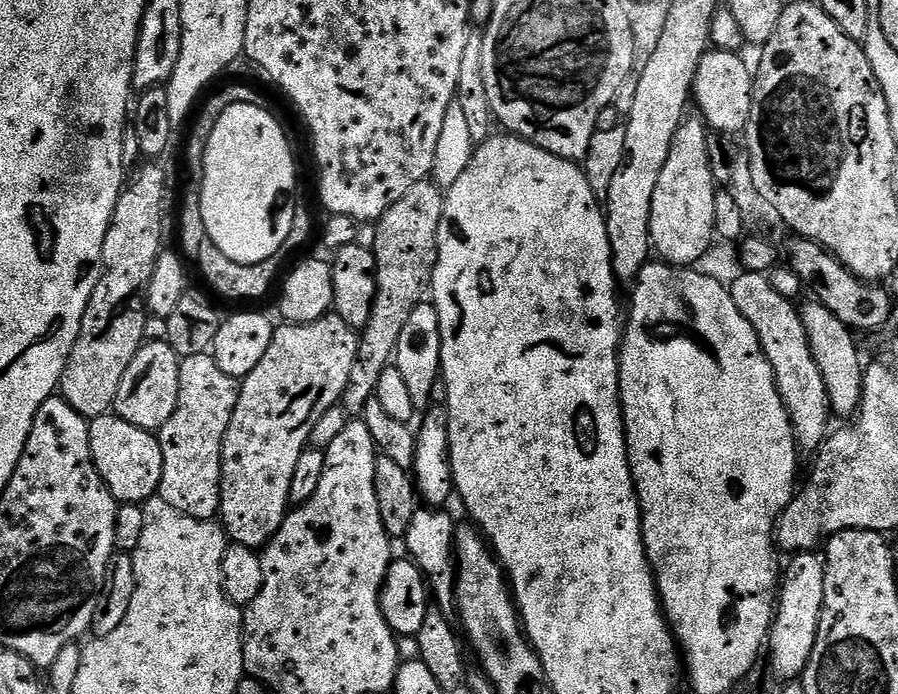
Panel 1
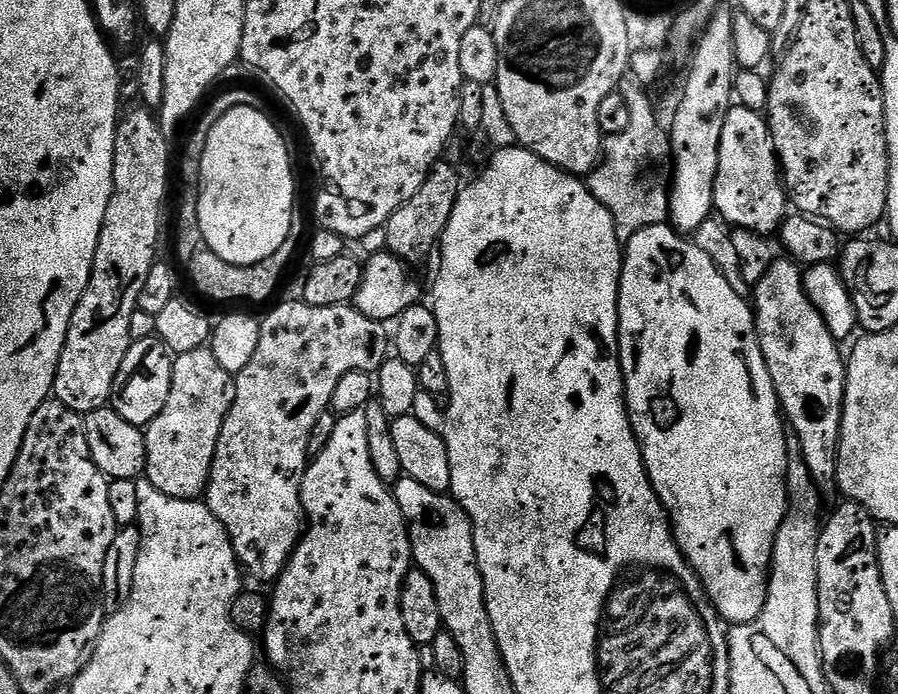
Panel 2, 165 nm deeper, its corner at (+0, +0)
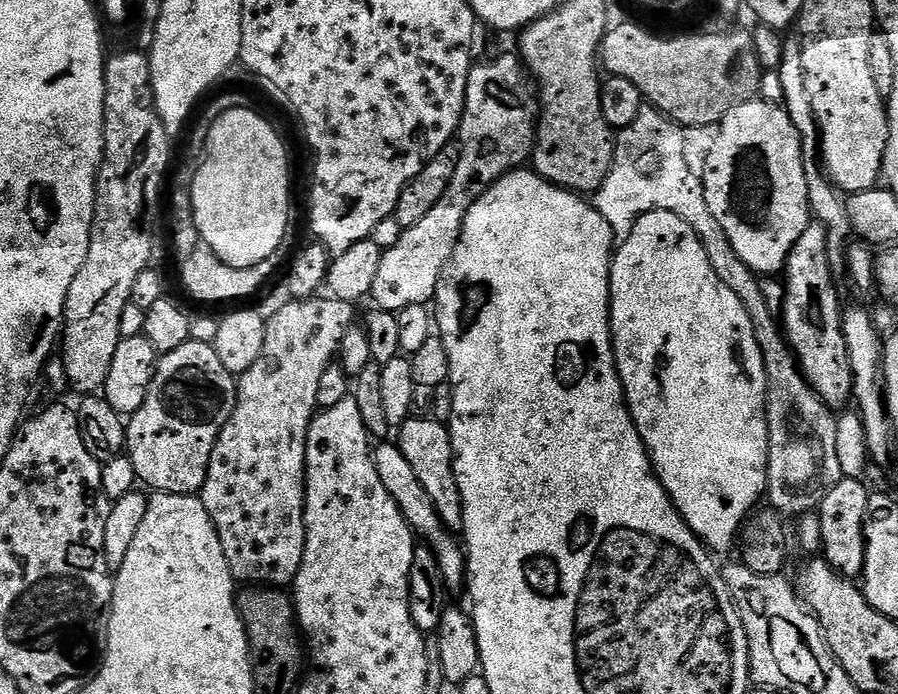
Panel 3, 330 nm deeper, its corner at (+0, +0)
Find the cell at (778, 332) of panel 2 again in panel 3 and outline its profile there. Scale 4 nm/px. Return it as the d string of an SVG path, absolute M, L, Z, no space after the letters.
M819 222L809 223L807 230L794 242L794 250L790 250L788 260L784 263L782 281L785 288L784 311L782 313L782 331L792 352L796 355L796 363L806 382L816 392L818 398L833 410L844 410L853 403L852 375L850 374L850 358L846 354L846 338L844 337L844 321L840 296L836 293L837 277L830 266L828 253L828 230Z

